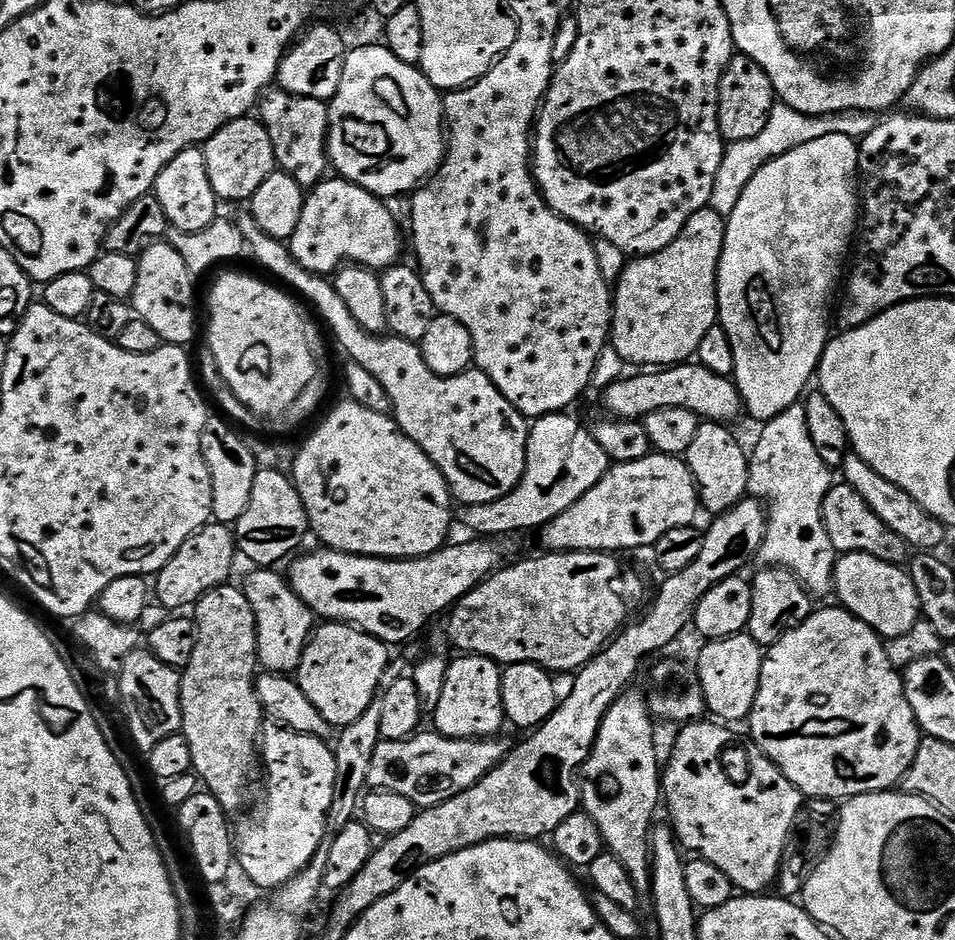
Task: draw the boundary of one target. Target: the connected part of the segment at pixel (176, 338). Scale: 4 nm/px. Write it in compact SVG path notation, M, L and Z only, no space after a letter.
M171 242L151 244L137 259L138 283L130 297L133 313L157 332L164 344L188 346L196 336L196 282L179 250Z

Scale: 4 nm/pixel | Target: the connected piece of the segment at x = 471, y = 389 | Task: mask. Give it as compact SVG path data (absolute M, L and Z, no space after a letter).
M244 214L244 217L238 220L238 227L241 234L247 238L246 248L250 254L252 251L253 258L270 275L277 276L272 278L277 281L285 280L293 293L301 292L316 307L317 314L324 319L324 324L332 331L333 338L340 343L345 357L359 366L364 366L385 387L386 394L390 394L392 416L396 425L428 455L434 466L438 466L438 470L446 478L448 489L459 503L461 500L461 505L489 504L501 500L518 487L526 466L526 450L530 446L528 442L530 424L526 417L500 393L498 386L490 382L486 373L469 370L457 376L434 374L434 370L430 370L430 366L426 366L422 358L419 343L403 340L391 334L379 336L375 332L362 330L354 314L346 310L346 302L342 302L342 294L338 294L335 283L331 279L306 271L301 264L296 263L291 247L286 246L285 241L275 240L265 232L261 232L252 221L251 215Z

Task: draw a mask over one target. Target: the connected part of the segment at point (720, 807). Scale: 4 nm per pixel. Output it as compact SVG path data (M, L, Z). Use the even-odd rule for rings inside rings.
M693 722L691 724L683 725L683 727L679 729L680 737L677 738L676 745L674 745L672 748L672 757L670 757L669 760L667 757L666 763L663 765L663 768L662 768L662 796L663 796L663 799L666 801L666 808L668 804L669 814L672 815L672 820L670 819L671 827L674 829L676 833L677 841L679 841L679 843L683 845L683 847L687 849L687 851L689 848L689 850L692 851L692 854L695 854L697 857L699 857L699 859L709 860L710 862L714 862L714 866L718 866L718 870L722 870L722 874L726 874L726 878L730 878L730 882L732 883L733 889L739 890L741 893L744 893L744 894L767 893L769 889L771 889L768 887L770 887L771 884L773 887L773 885L777 883L777 880L780 874L780 865L784 863L784 857L790 847L790 841L793 839L794 829L797 827L800 814L802 811L802 794L797 788L794 787L794 785L791 782L789 782L788 779L786 779L786 777L784 776L784 773L776 769L776 764L774 763L774 761L771 760L770 758L766 758L764 756L764 751L762 751L754 743L754 741L751 738L749 738L747 735L739 736L738 733L731 732L731 730L728 729L731 727L725 726L723 723L720 723L720 722L711 722L712 724L704 724L704 723L705 722Z

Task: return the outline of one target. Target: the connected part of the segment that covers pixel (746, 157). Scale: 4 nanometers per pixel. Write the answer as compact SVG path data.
M778 102L770 110L770 122L766 122L766 130L762 130L758 138L731 142L725 147L722 166L718 166L718 178L714 178L710 205L712 211L727 218L734 210L734 206L738 206L742 198L742 190L746 190L750 178L754 178L754 174L763 164L778 159L782 154L798 146L806 146L806 142L814 142L814 138L826 138L826 134L862 138L874 131L877 123L877 117L866 112L841 112L835 116L807 116L800 112L799 107L791 108Z

